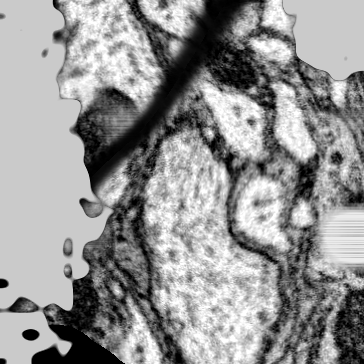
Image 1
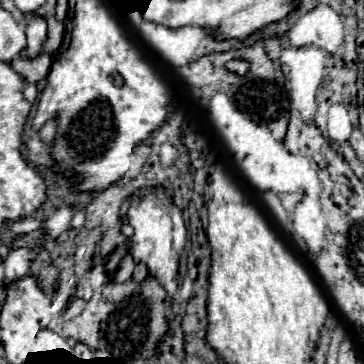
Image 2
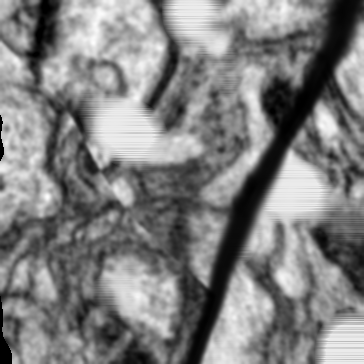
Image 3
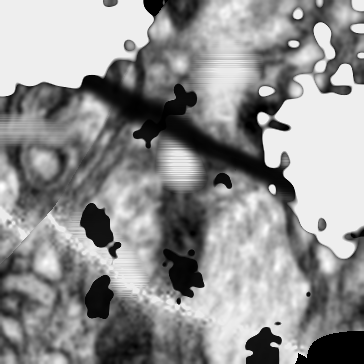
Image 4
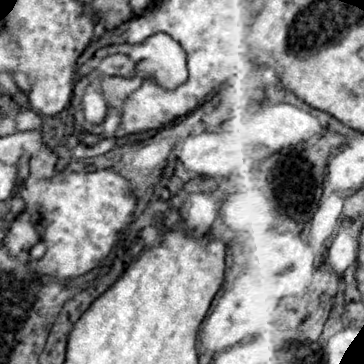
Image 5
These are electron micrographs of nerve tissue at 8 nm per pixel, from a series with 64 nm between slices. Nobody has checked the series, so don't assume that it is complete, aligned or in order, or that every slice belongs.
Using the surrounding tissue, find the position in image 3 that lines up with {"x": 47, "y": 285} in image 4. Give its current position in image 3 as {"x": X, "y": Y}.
{"x": 45, "y": 312}

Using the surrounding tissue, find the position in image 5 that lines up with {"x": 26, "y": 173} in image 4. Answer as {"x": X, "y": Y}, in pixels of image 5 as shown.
{"x": 75, "y": 99}

